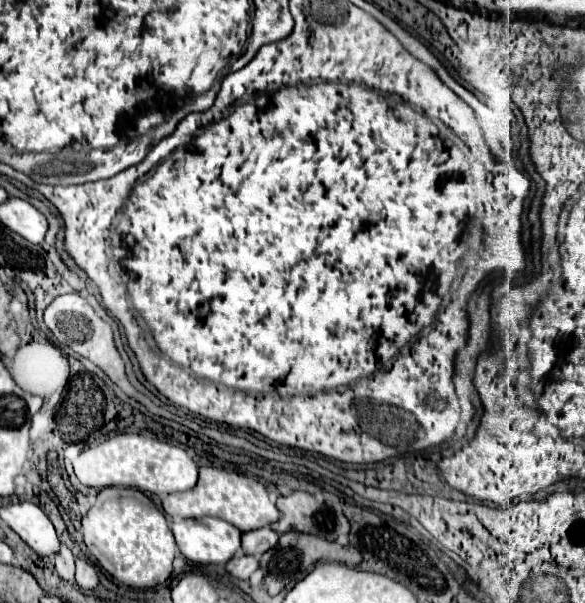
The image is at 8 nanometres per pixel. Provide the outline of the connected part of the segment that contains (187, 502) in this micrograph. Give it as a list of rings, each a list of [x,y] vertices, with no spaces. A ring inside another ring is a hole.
[[[203,466],[199,468],[199,482],[189,492],[175,492],[163,498],[163,510],[167,516],[181,516],[181,518],[203,518],[215,516],[225,522],[231,522],[241,532],[257,530],[269,526],[279,520],[277,506],[269,500],[265,486],[259,480],[247,478],[237,472],[227,472],[223,468]]]

